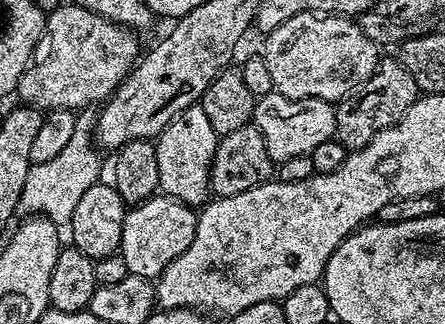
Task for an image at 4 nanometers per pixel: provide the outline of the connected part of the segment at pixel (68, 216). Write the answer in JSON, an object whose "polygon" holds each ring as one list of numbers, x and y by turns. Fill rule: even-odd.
{"polygon":[[88,108,77,113,74,136,70,136,70,144,66,144,66,148,62,148,62,152,58,152,54,160,46,160,46,164,32,164,20,197,21,215,47,216,57,228,67,227,74,216,74,208,78,208,78,200,82,200,82,195,86,193,86,188,101,181,101,151,94,141,93,134,98,122,92,113]]}

